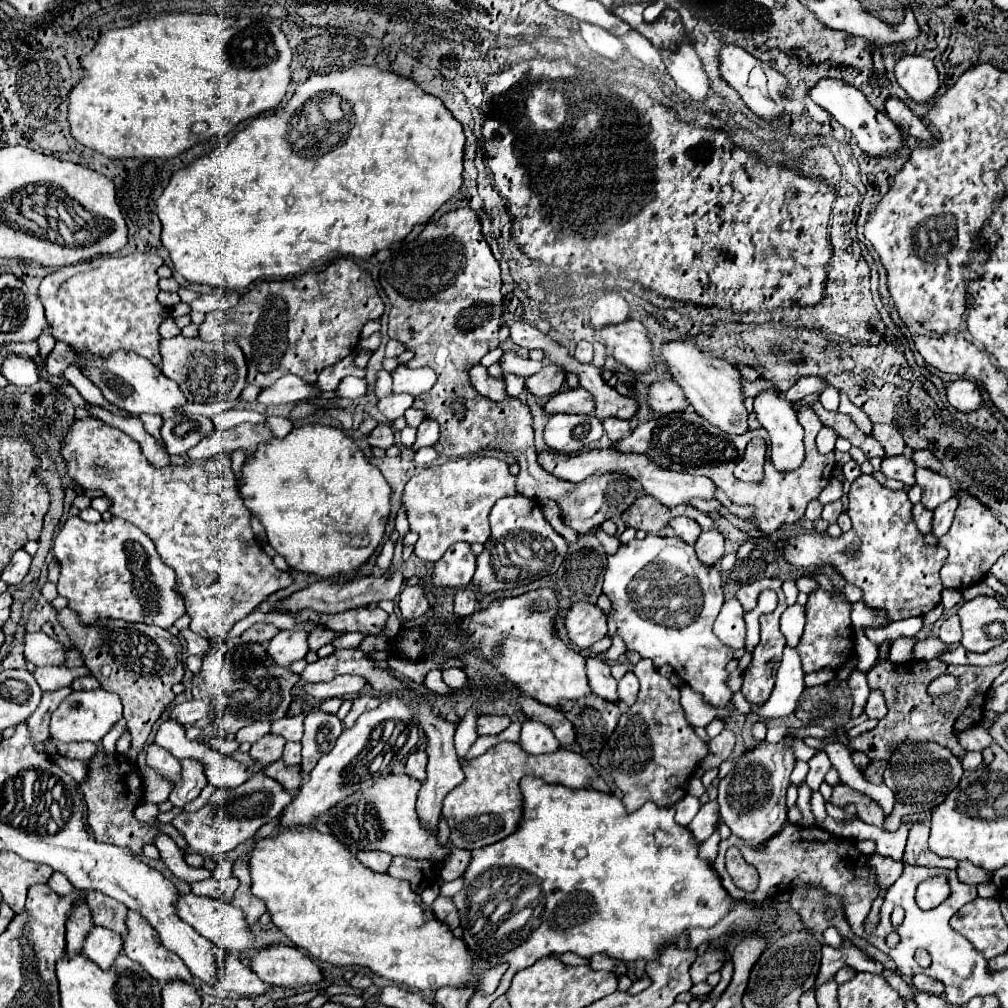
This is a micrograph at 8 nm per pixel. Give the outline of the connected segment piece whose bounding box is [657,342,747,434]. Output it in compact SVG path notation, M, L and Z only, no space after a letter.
M669 342L665 344L659 354L659 362L669 368L673 378L683 388L687 400L691 402L693 410L701 414L707 422L719 426L727 434L745 434L747 432L747 408L745 408L745 394L741 386L741 372L719 360L707 352L701 352L689 342Z

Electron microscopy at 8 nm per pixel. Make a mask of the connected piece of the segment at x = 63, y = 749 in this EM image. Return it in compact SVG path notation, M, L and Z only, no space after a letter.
M57 742L57 750L59 750L61 756L87 762L89 758L93 758L99 752L99 746L97 744L91 744L91 742L71 742L71 744Z

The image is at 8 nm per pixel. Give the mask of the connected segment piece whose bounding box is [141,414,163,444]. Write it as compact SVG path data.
M143 414L141 420L143 420L143 424L145 424L145 430L147 430L149 434L153 434L159 444L163 444L163 440L159 438L159 430L161 430L161 426L163 426L163 418L157 416L157 414Z

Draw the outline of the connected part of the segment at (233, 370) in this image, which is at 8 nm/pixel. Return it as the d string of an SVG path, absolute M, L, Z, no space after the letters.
M175 336L169 340L161 340L161 372L179 382L183 394L187 394L189 402L219 402L219 400L237 400L239 392L245 386L247 366L245 356L235 346L235 342L219 342L209 344L201 338L185 338Z

